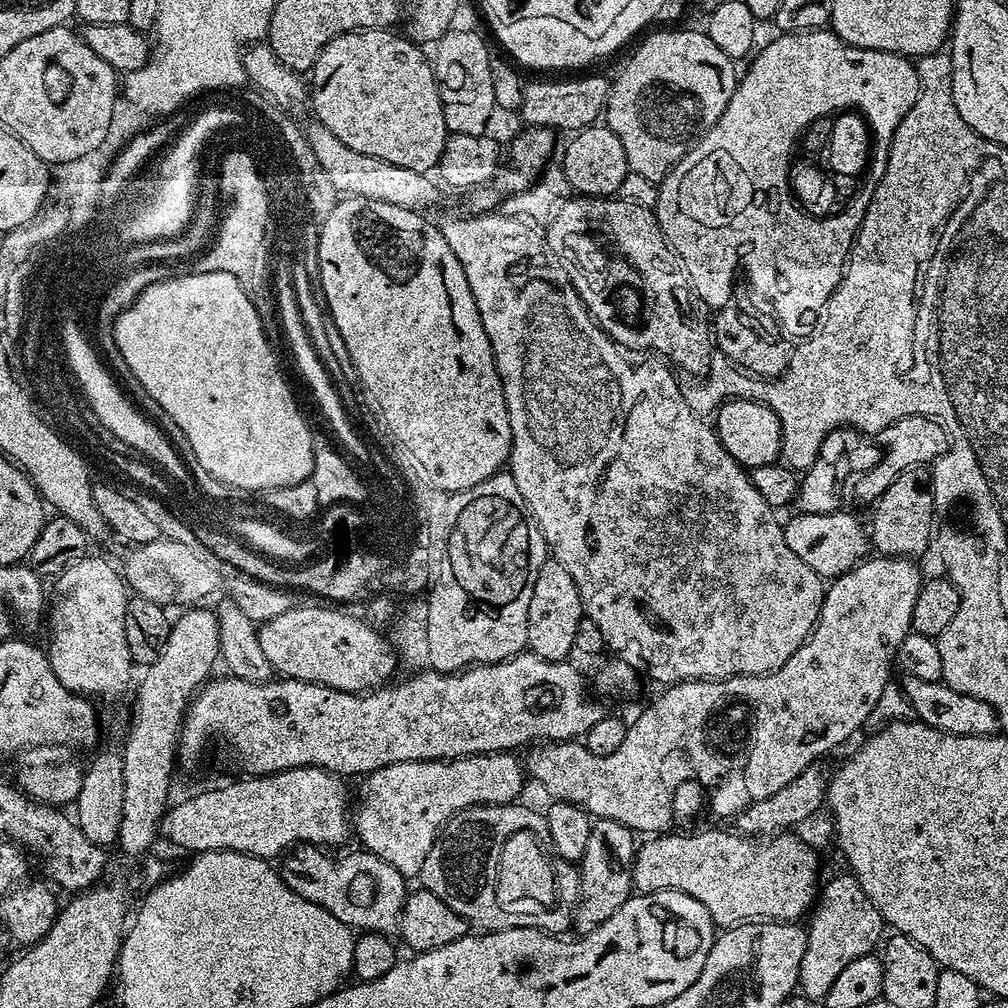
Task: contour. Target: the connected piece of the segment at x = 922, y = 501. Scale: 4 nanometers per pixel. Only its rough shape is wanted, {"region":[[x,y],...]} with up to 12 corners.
{"region":[[904,472],[880,495],[870,544],[917,558],[932,540],[932,489]]}

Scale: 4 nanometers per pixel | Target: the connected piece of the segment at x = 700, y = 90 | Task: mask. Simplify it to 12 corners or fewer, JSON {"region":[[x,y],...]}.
{"region":[[656,30],[603,123],[655,186],[714,127],[737,65],[707,31]]}

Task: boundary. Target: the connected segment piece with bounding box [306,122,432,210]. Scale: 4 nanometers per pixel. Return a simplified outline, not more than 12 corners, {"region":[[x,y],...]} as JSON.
{"region":[[326,126],[306,131],[340,194],[423,209],[423,172],[350,150]]}

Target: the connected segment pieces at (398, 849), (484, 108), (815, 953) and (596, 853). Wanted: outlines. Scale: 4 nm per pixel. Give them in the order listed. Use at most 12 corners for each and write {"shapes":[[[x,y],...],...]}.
{"shapes":[[[494,752],[398,762],[359,781],[354,836],[419,877],[464,808],[521,799]],[[476,32],[434,45],[449,133],[485,135],[497,111],[492,56]],[[855,876],[819,889],[798,988],[823,1001],[886,932]],[[597,819],[571,923],[598,930],[633,895],[637,833]]]}

